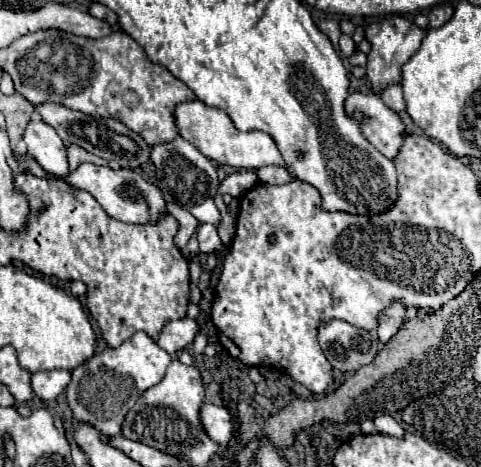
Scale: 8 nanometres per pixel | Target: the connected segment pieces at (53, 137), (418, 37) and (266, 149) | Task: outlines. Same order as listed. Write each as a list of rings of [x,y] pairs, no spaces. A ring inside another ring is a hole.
[[[30,122],[24,132],[24,142],[28,146],[28,156],[32,156],[44,172],[58,178],[70,172],[66,146],[56,134],[56,130],[46,122]]]
[[[386,16],[370,26],[366,26],[366,38],[372,44],[372,50],[368,54],[368,66],[366,66],[366,78],[370,82],[370,86],[380,92],[382,88],[390,86],[390,84],[398,84],[402,78],[402,64],[408,62],[408,58],[420,48],[420,42],[424,38],[426,30],[418,28],[416,24],[412,24],[410,20],[402,18],[402,16]]]
[[[200,100],[182,102],[182,104],[176,106],[176,124],[178,124],[180,136],[184,140],[188,140],[206,158],[210,158],[218,164],[226,164],[226,166],[232,166],[232,168],[246,168],[246,170],[258,170],[258,168],[264,168],[264,166],[286,168],[286,162],[284,162],[276,142],[266,132],[260,132],[260,130],[240,132],[232,124],[230,116],[220,108],[206,106]]]

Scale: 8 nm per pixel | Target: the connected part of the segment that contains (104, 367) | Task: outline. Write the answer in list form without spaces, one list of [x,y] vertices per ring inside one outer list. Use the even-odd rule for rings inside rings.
[[[144,332],[134,334],[120,348],[106,348],[94,354],[90,360],[72,370],[72,380],[66,388],[66,400],[74,420],[94,426],[104,436],[120,436],[128,410],[136,404],[142,392],[156,386],[164,378],[170,362],[170,354]]]

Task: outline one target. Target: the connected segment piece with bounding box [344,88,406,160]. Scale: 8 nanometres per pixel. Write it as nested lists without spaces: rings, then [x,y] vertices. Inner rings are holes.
[[[350,88],[350,94],[344,102],[344,110],[348,116],[354,116],[356,112],[362,114],[358,120],[362,136],[380,150],[386,158],[394,158],[396,150],[400,150],[400,142],[404,142],[406,128],[400,120],[400,116],[390,110],[378,94],[364,94],[360,90]]]

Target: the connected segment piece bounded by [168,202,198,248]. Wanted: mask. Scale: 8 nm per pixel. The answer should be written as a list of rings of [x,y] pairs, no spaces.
[[[168,202],[168,212],[172,212],[172,216],[178,220],[178,232],[174,236],[174,242],[178,248],[184,248],[190,240],[190,236],[196,232],[196,218],[188,212],[188,210],[180,210],[180,206],[176,206],[174,202]]]

